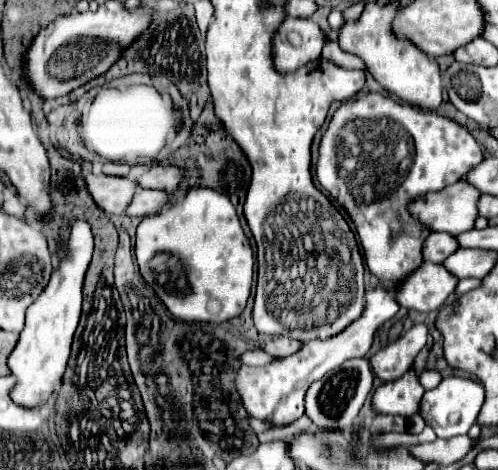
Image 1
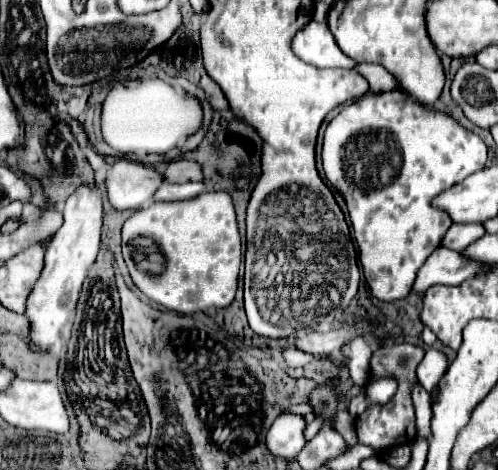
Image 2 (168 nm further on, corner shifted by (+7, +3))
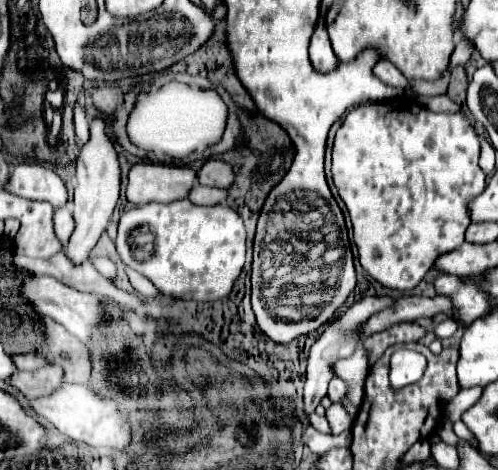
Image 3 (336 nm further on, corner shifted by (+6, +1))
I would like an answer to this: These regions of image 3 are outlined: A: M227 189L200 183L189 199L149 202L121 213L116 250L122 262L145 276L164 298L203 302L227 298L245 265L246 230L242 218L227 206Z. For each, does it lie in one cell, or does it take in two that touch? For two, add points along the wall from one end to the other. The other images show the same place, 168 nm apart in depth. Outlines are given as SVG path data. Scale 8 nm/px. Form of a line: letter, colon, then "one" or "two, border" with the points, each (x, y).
A: two, border (188, 199), (194, 203), (204, 205), (225, 204)

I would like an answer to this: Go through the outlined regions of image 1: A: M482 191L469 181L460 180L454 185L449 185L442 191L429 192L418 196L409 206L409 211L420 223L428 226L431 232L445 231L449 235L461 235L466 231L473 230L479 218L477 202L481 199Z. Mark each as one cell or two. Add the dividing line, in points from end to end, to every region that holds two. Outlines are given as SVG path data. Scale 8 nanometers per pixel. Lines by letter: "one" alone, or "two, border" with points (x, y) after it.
A: one

